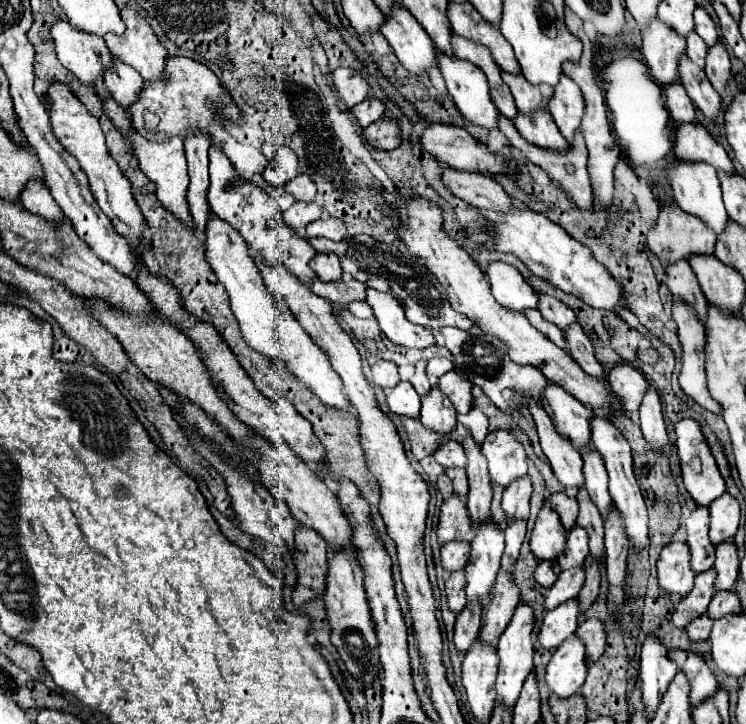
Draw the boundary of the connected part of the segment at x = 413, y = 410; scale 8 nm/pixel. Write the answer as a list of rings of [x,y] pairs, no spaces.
[[[401,381],[387,393],[387,405],[389,405],[389,411],[395,415],[417,419],[421,409],[421,399],[411,383]]]

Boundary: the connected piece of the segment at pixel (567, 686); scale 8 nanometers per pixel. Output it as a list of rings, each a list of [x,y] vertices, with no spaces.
[[[569,637],[565,643],[561,643],[561,647],[555,649],[551,661],[547,663],[547,689],[557,697],[567,699],[579,693],[585,675],[585,647],[577,637]]]

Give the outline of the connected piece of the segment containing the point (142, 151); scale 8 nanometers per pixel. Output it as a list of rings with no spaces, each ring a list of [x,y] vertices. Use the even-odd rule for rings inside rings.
[[[101,95],[101,99],[105,101],[105,113],[115,121],[115,125],[123,131],[125,137],[129,137],[129,143],[133,145],[133,155],[135,159],[139,161],[139,167],[141,171],[157,185],[157,197],[159,201],[173,213],[177,215],[185,225],[193,227],[193,221],[191,221],[191,215],[189,215],[189,209],[187,209],[187,185],[189,185],[189,177],[187,177],[187,161],[185,161],[185,147],[183,147],[183,141],[179,137],[173,137],[169,141],[163,141],[163,143],[153,143],[153,141],[147,141],[145,137],[141,137],[139,133],[135,133],[135,129],[129,125],[129,115],[109,97],[109,95]]]

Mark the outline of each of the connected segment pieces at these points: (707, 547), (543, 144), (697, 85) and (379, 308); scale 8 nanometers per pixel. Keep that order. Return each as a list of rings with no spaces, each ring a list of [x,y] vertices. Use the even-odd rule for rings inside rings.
[[[697,507],[685,519],[687,545],[691,549],[691,569],[695,575],[709,571],[715,563],[715,547],[709,541],[709,509]]]
[[[537,109],[537,113],[519,113],[515,119],[515,127],[521,133],[521,137],[541,149],[549,151],[567,151],[569,143],[565,137],[561,137],[551,113],[547,109]]]
[[[683,57],[681,65],[679,65],[679,75],[681,75],[681,83],[683,83],[687,95],[697,105],[697,109],[707,119],[717,119],[717,115],[723,111],[721,97],[711,87],[705,71],[701,67],[697,67],[695,63],[691,63],[689,57]]]
[[[367,289],[367,303],[375,311],[375,319],[379,321],[381,331],[395,345],[407,349],[427,349],[435,345],[435,337],[431,329],[421,329],[407,321],[401,305],[389,293],[377,293],[375,289]]]

